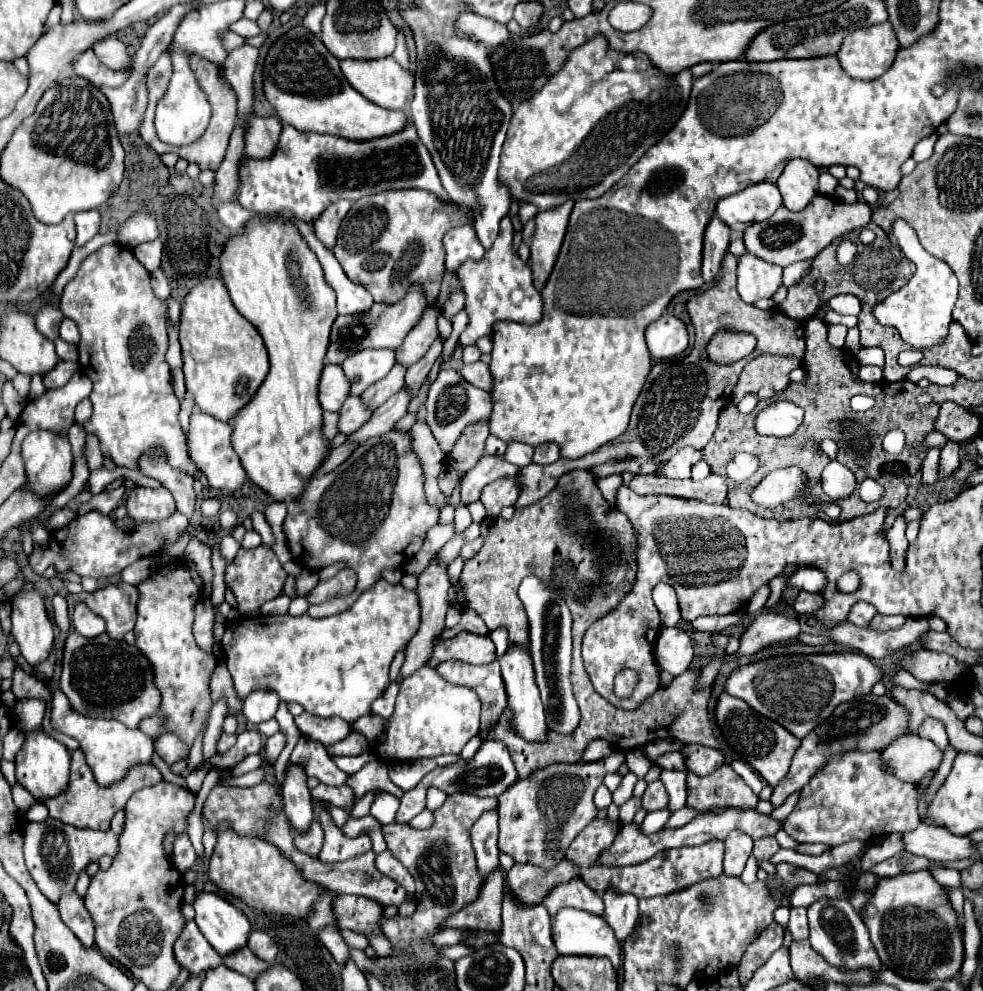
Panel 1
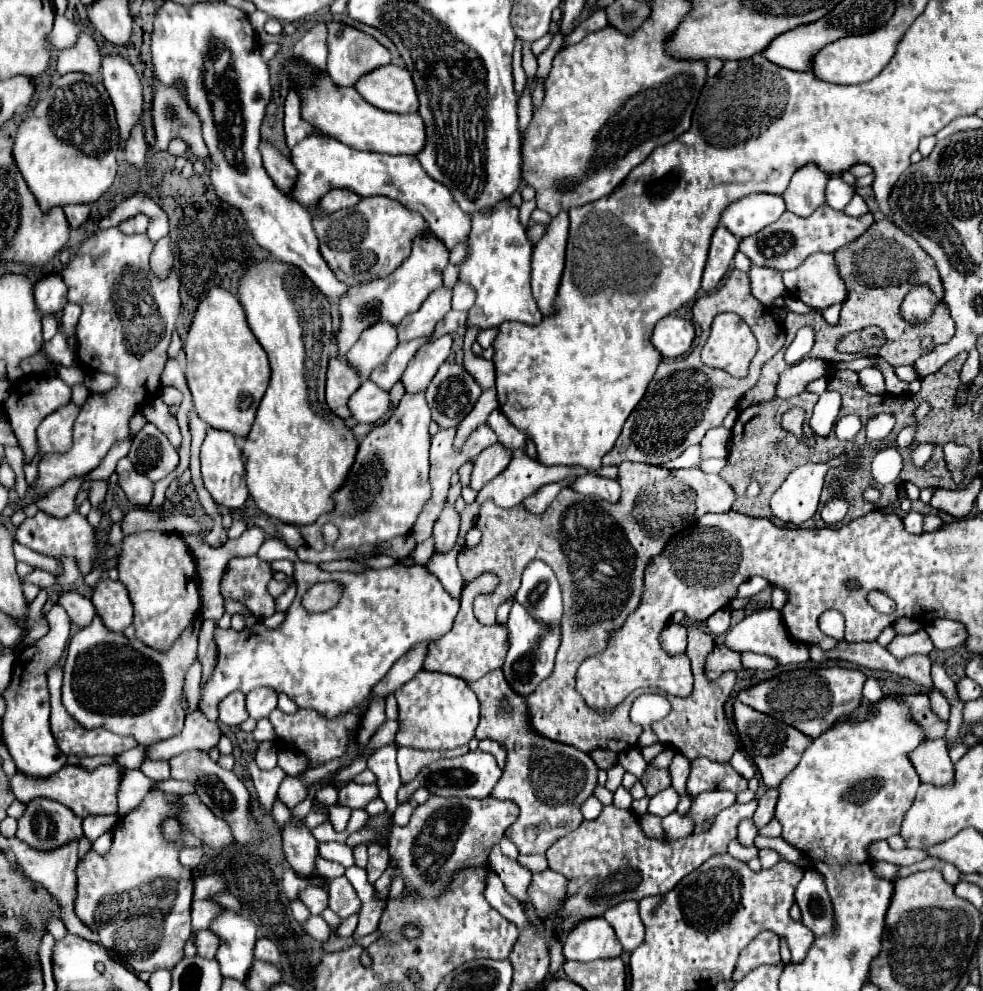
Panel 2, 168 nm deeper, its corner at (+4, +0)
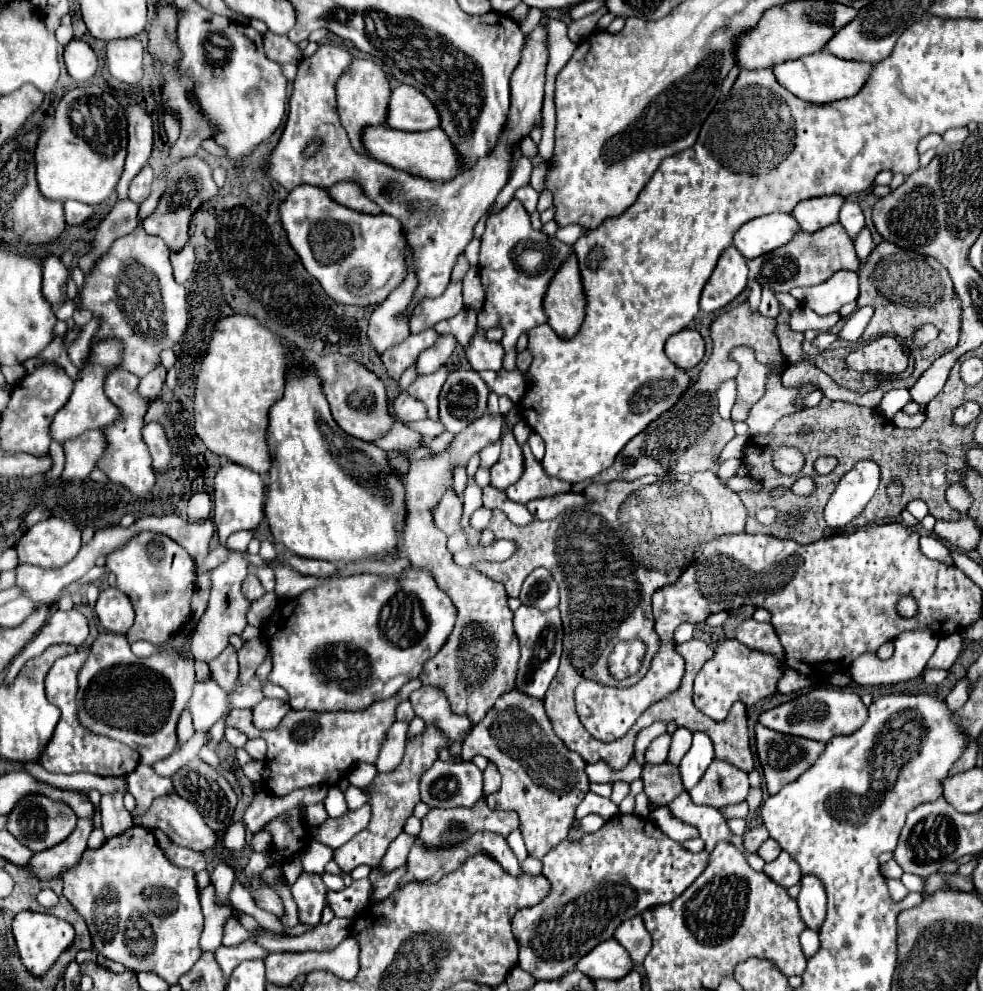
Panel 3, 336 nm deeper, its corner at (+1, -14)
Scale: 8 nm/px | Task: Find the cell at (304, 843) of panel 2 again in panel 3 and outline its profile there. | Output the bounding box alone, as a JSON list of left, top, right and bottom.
[291,872,327,924]

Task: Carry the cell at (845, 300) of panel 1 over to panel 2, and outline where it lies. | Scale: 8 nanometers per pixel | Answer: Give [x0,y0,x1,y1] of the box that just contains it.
[782,254,846,310]

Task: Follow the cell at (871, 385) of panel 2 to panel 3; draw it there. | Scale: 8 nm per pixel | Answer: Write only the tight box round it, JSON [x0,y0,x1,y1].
[877,388,911,418]

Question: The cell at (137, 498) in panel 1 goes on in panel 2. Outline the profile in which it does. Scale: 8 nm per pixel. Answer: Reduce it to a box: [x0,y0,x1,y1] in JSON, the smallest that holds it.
[116,458,154,506]

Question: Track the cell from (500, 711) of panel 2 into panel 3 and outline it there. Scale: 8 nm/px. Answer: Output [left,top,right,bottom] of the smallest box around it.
[461,690,591,860]

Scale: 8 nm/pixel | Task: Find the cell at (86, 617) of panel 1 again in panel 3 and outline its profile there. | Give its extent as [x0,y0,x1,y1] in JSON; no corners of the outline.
[5,610,89,684]

